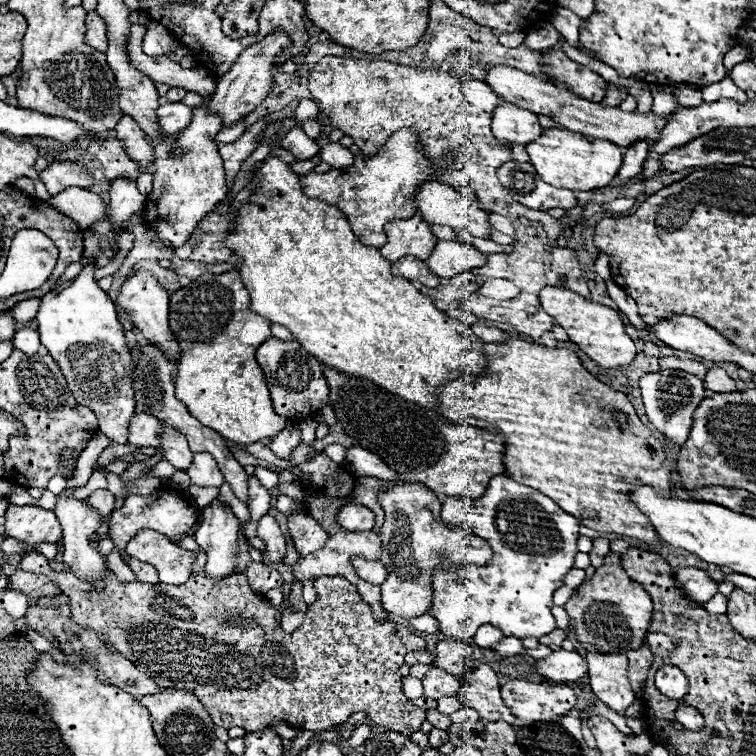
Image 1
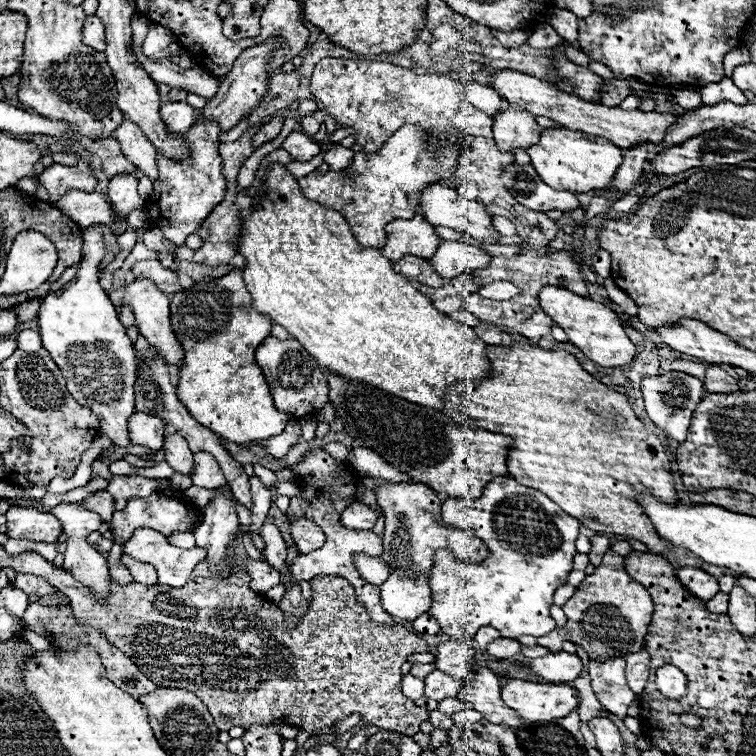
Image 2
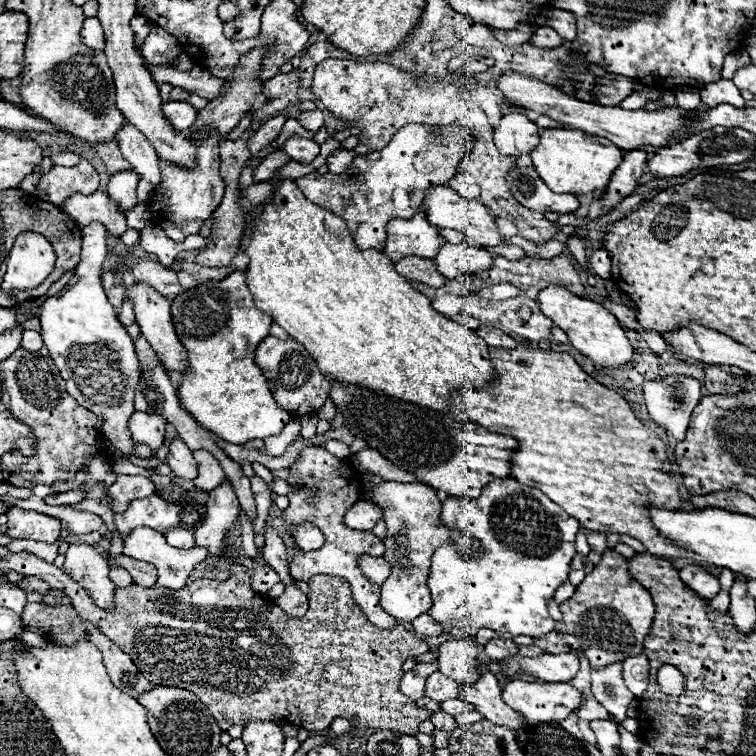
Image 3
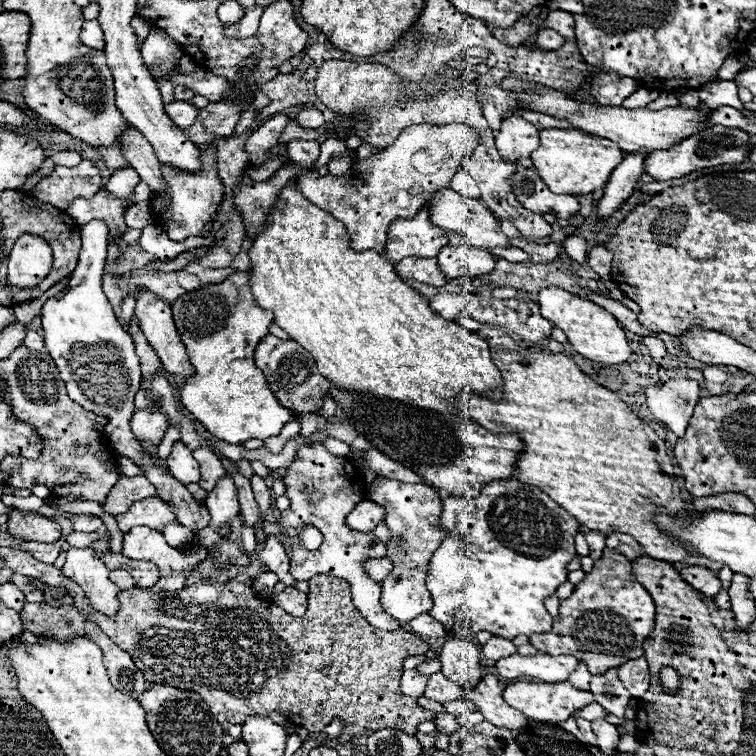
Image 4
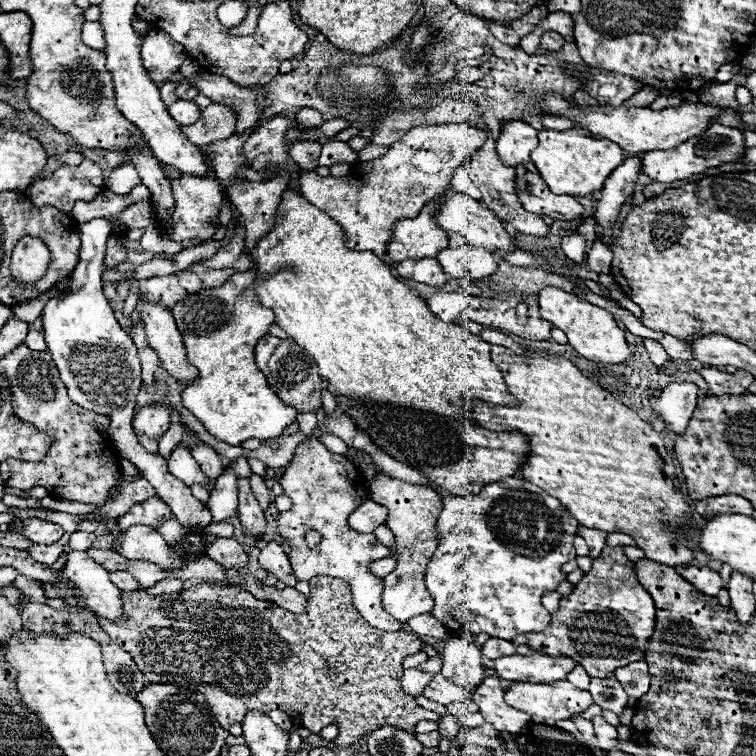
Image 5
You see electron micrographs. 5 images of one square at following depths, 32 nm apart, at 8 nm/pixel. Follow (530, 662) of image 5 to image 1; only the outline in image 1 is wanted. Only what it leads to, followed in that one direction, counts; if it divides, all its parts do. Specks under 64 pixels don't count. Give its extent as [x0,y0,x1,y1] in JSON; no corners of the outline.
[534,650,588,682]

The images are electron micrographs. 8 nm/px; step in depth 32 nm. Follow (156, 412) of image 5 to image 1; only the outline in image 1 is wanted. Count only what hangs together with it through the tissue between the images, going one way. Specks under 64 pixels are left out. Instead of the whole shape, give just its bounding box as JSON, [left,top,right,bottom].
[128,412,162,448]

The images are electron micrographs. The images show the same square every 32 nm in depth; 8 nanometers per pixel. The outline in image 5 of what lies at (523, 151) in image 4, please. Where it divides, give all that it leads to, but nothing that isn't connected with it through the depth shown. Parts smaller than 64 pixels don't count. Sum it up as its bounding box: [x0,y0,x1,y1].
[496,120,538,166]

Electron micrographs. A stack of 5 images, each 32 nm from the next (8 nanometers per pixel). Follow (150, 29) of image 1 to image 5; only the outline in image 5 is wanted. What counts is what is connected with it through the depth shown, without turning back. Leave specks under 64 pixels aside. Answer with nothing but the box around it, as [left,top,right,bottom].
[142,28,186,86]

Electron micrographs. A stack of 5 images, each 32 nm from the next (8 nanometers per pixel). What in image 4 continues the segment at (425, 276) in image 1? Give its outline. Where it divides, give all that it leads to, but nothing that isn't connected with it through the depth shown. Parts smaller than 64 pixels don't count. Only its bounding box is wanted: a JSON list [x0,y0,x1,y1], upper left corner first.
[396,258,446,288]

